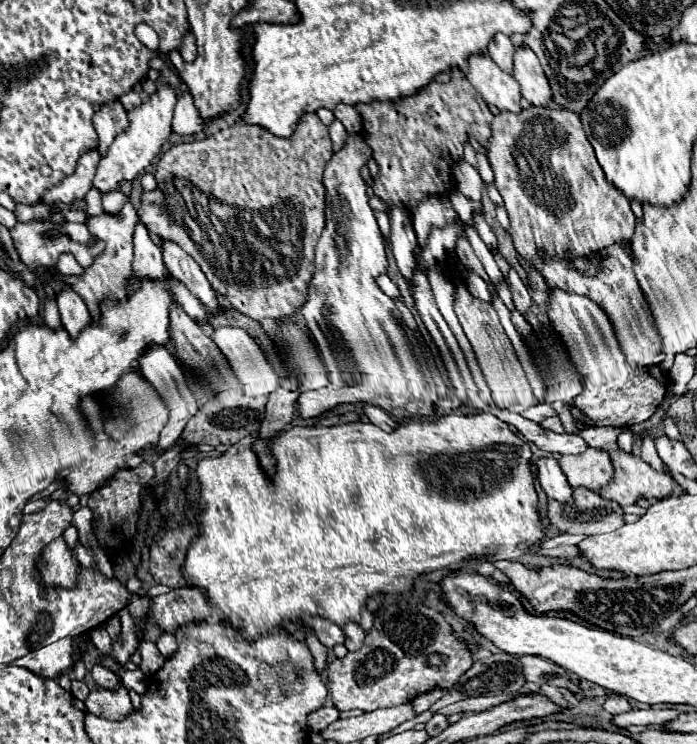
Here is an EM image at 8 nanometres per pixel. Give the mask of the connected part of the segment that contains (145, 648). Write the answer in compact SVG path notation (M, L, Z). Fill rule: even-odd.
M143 641L141 643L141 671L145 675L149 673L157 673L157 669L161 669L161 663L163 659L159 657L159 651L155 647L155 643L149 643L149 641Z

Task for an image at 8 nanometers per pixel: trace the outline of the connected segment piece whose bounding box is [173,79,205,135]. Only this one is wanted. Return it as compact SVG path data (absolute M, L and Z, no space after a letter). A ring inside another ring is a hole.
M181 79L181 91L183 91L183 95L175 107L173 131L179 135L195 135L195 133L205 131L205 121L199 115L199 109L193 103L193 95L183 79Z

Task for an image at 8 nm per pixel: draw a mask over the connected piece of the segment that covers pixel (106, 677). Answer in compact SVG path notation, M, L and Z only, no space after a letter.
M95 665L95 667L91 669L91 677L93 677L93 681L95 681L99 687L103 687L103 689L115 689L115 687L119 685L117 675L115 675L113 671L105 669L103 665Z

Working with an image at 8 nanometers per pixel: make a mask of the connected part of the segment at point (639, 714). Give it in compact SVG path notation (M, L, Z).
M641 709L641 711L627 711L617 717L613 717L613 723L617 727L629 727L629 725L645 725L645 727L661 727L665 721L671 721L677 717L679 711L675 709Z

